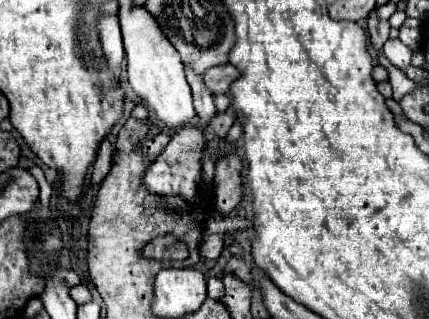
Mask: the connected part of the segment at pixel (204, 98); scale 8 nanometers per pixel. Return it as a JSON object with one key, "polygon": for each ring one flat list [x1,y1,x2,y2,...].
{"polygon":[[191,71,187,73,187,81,191,85,193,91,193,105,195,105,195,113,201,121,203,127,207,127,213,117,217,115,217,109,213,105,213,95,209,95,209,91,205,91,205,87,201,85,201,75,193,75]]}

